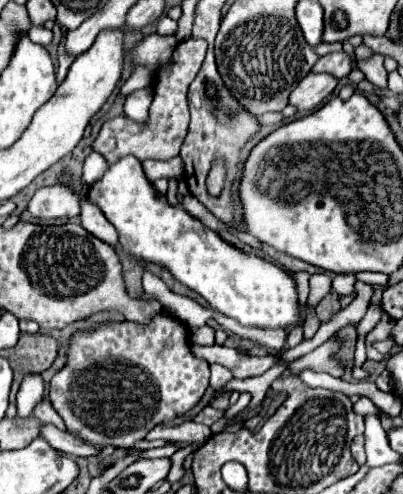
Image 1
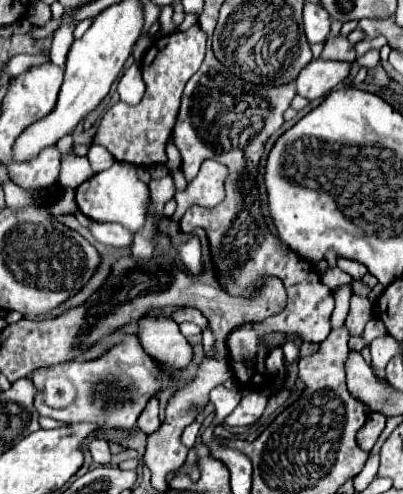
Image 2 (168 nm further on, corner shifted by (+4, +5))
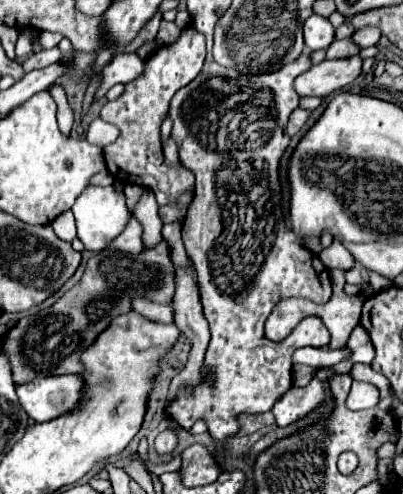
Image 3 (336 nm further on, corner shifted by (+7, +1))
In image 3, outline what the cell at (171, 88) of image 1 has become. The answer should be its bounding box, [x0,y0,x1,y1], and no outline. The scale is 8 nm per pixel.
[101,27,206,205]

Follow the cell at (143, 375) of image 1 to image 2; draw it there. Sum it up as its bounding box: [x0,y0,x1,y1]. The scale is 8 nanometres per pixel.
[32,335,176,429]

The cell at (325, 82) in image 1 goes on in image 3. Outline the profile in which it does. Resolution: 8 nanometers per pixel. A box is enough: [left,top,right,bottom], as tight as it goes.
[293,59,361,97]

